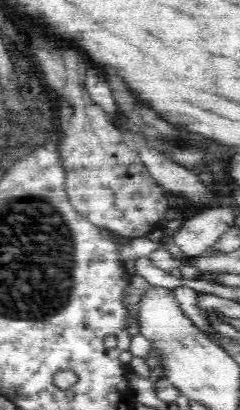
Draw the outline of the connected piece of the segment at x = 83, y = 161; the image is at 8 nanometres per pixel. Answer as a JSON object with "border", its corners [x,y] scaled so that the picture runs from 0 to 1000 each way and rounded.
{"border":[[[250,110],[242,122],[254,124],[254,139],[271,149],[279,178],[288,178],[250,246],[258,256],[279,249],[304,266],[304,283],[258,312],[263,339],[242,344],[233,363],[258,405],[275,410],[271,454],[288,488],[404,556],[538,583],[608,578],[613,568],[663,556],[679,524],[704,510],[696,483],[688,483],[692,466],[646,441],[642,432],[629,432],[567,368],[529,359],[513,346],[508,324],[471,305],[463,288],[429,273],[429,263],[388,254],[354,220],[363,154],[346,149],[346,134],[329,132],[321,122],[267,120],[267,110]]]}

